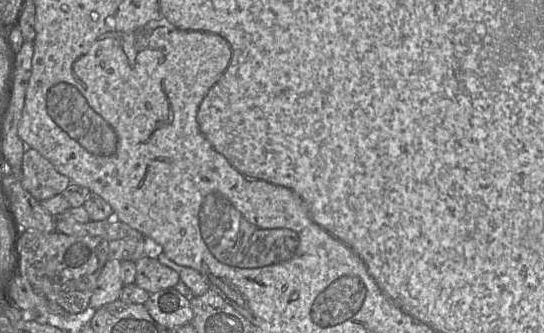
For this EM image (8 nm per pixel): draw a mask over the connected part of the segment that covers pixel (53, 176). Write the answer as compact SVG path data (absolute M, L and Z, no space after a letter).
M26 147L22 159L21 184L38 201L61 194L70 179L59 173L37 150Z

